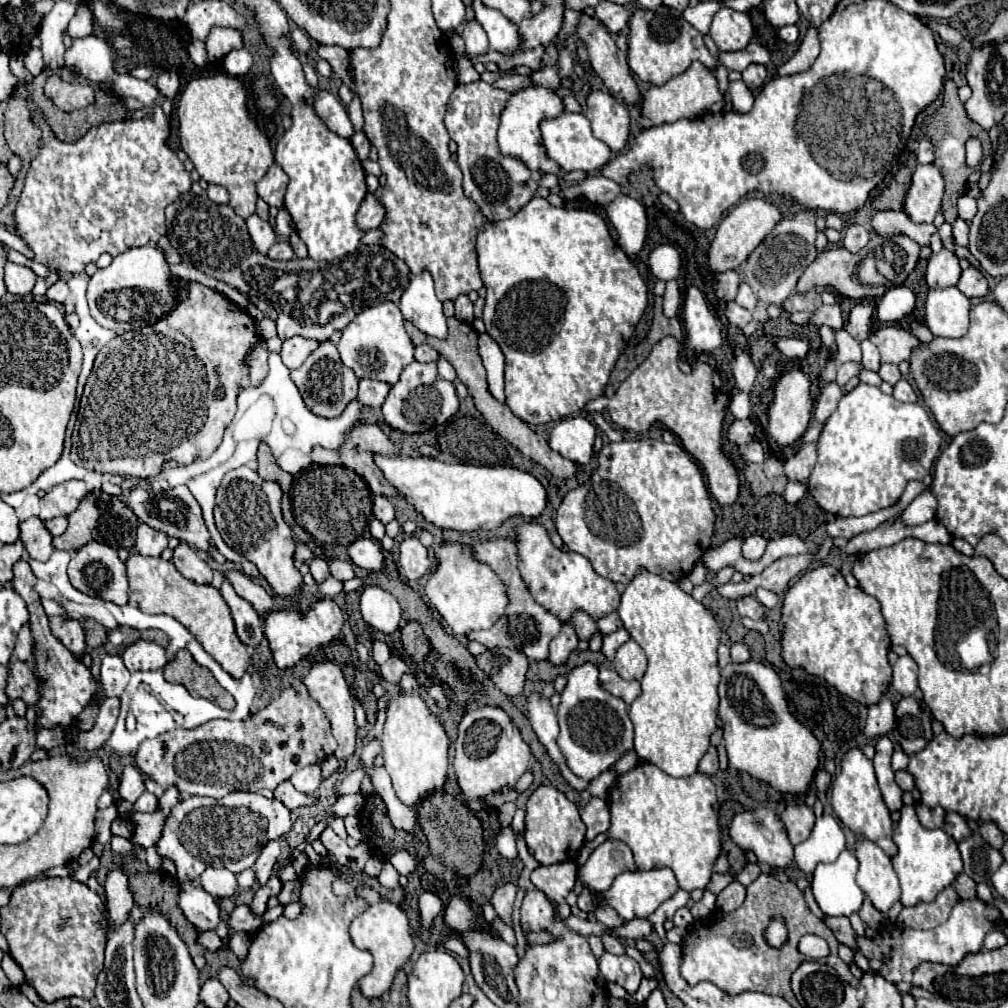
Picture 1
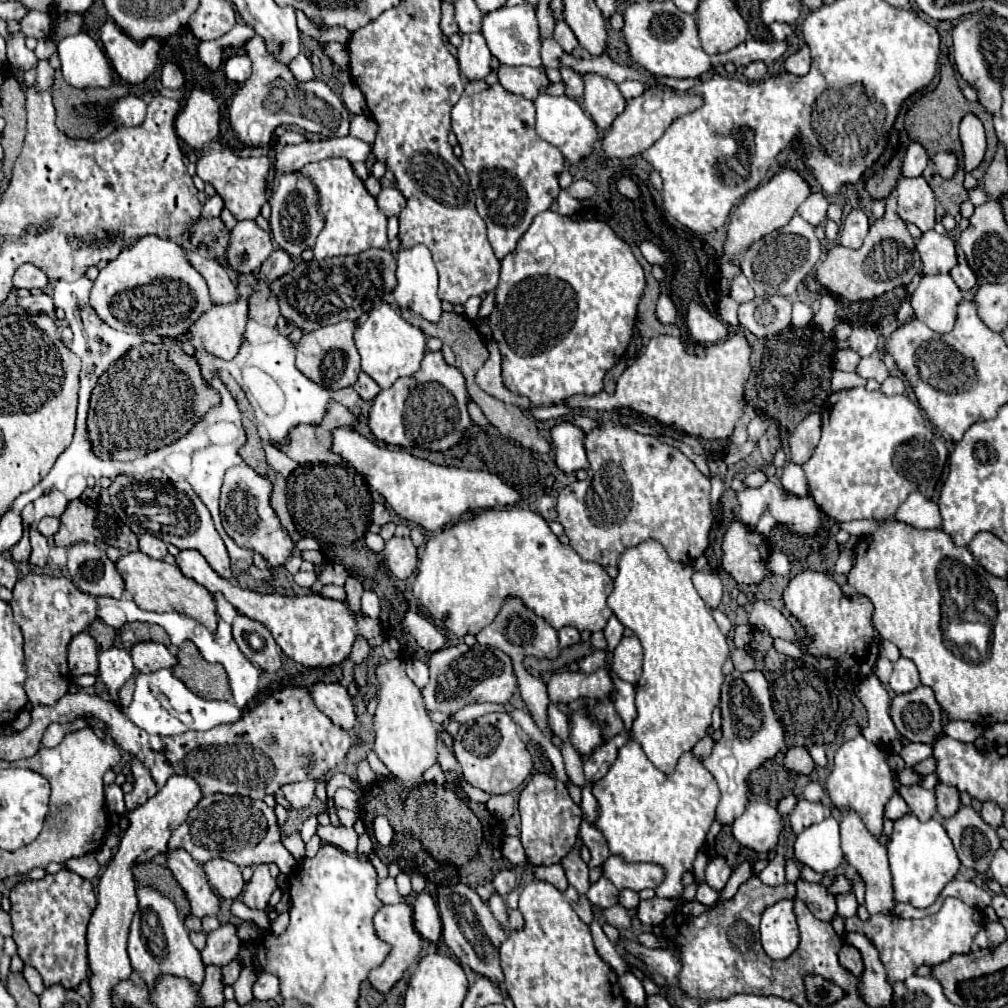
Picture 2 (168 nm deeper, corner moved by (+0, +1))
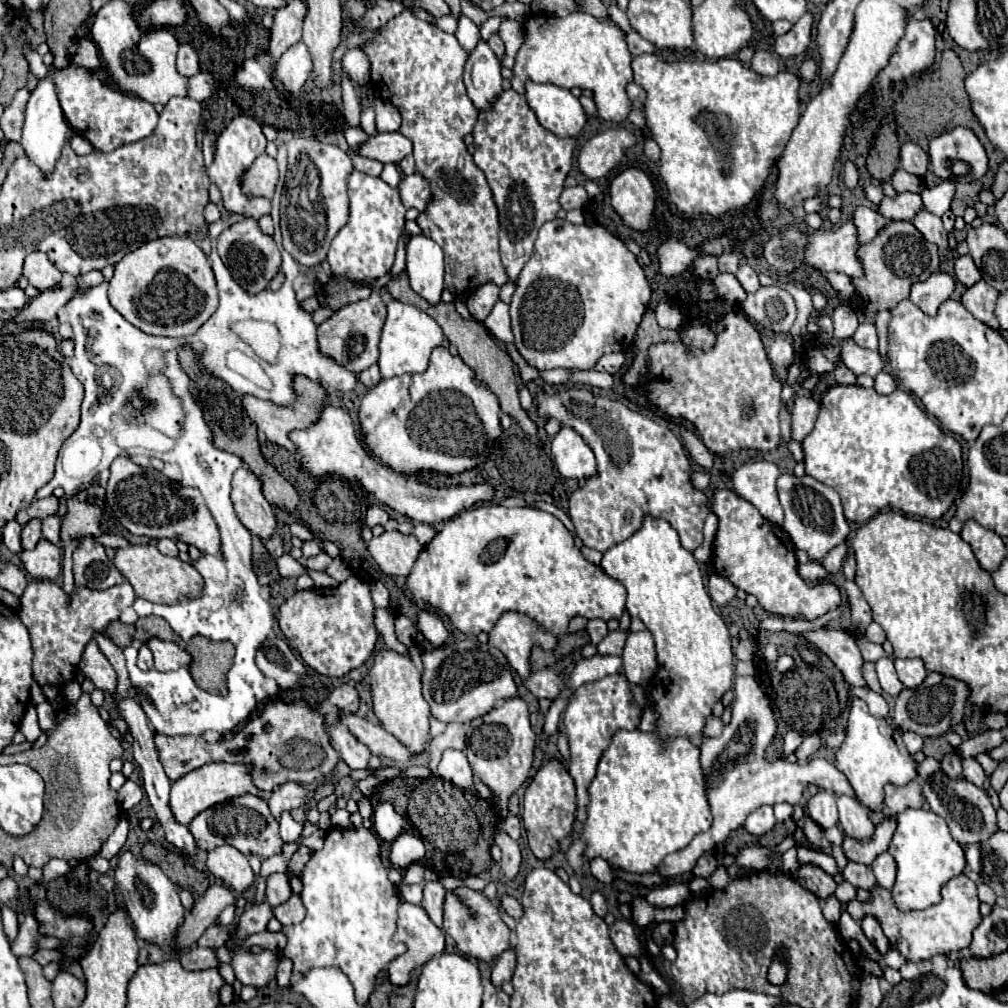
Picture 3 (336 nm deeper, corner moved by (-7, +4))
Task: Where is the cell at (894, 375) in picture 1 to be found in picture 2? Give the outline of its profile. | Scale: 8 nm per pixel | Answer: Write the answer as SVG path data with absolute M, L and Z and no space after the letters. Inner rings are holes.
M872 354L872 356L868 356L868 358L862 358L860 364L858 364L858 368L856 368L856 372L858 372L862 378L866 378L866 380L874 378L874 380L878 380L878 382L884 382L884 380L890 376L888 368L884 366L884 362L880 360L878 354Z

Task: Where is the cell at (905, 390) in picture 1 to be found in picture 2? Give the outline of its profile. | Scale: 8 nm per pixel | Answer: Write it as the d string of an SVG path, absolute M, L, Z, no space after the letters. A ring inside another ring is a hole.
M890 376L890 378L886 378L886 380L882 382L880 392L888 394L888 396L892 396L892 394L904 394L904 392L906 392L906 386L904 386L904 382L902 382L900 378Z

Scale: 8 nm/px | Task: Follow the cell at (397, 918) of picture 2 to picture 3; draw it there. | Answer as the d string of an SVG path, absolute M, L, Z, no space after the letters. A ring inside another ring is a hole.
M403 901L401 907L399 907L397 933L395 933L395 937L407 945L407 951L405 951L401 957L397 957L397 959L393 959L393 961L389 963L389 979L391 979L393 985L407 985L409 979L411 979L411 971L413 971L415 967L423 965L423 963L429 961L433 955L443 953L443 949L445 949L445 933L443 933L443 929L439 929L439 927L427 917L427 913L425 913L423 907L411 905L411 903L405 903L405 901Z

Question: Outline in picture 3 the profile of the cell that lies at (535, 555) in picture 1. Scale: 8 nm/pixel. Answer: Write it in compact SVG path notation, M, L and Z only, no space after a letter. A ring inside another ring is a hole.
M483 505L459 513L457 519L453 517L447 521L443 531L437 533L427 547L423 547L413 571L407 575L405 585L415 599L421 599L445 613L453 627L465 635L479 635L481 631L489 633L497 619L507 611L527 615L555 637L563 637L567 633L567 623L575 615L609 621L619 619L625 611L625 587L605 575L601 567L583 559L571 533L555 515L529 507ZM543 519L547 519L547 531L541 531L543 527L539 521Z

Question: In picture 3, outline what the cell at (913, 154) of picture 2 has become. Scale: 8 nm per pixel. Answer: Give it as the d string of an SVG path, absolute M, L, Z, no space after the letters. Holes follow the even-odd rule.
M903 143L901 145L901 163L899 167L917 175L917 177L923 177L925 171L927 171L927 165L929 165L929 155L915 143Z

